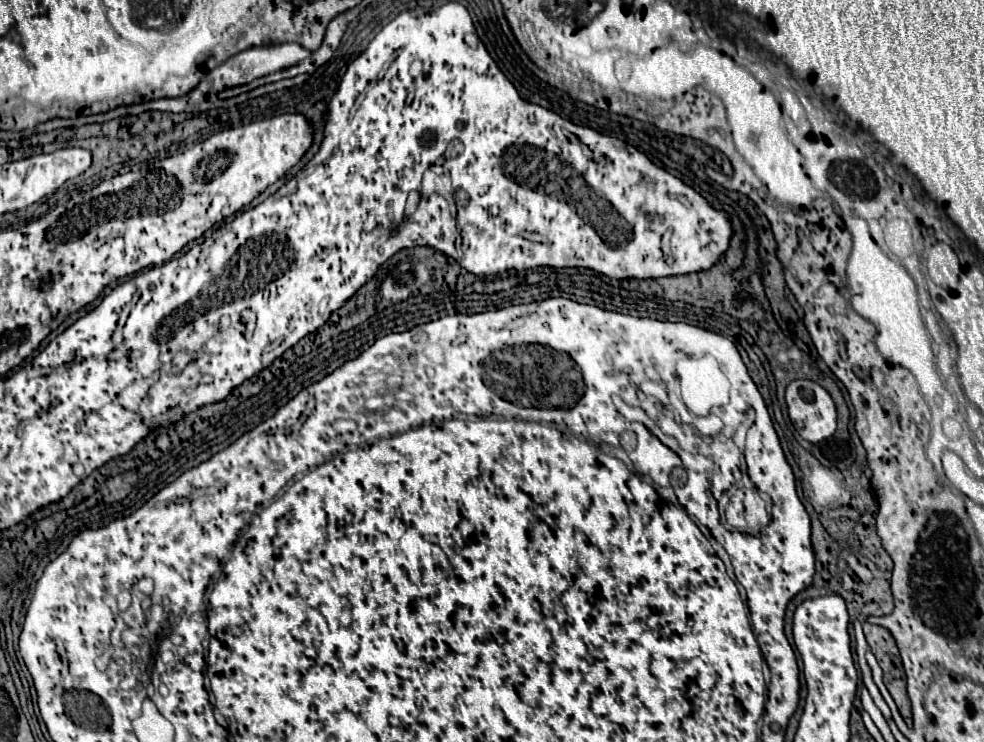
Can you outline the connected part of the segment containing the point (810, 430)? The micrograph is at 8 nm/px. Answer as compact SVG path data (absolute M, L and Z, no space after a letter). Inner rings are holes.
M793 380L785 390L789 418L807 442L821 442L835 432L835 404L825 388L813 380Z

